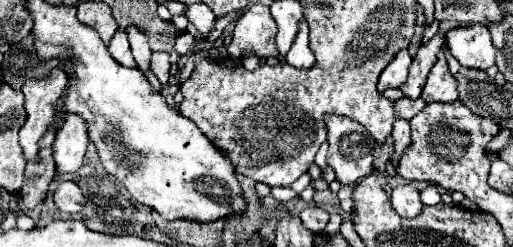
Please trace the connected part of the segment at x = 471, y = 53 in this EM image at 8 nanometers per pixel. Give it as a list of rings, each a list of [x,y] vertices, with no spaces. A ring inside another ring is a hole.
[[[482,24],[458,26],[448,30],[446,48],[466,68],[486,70],[496,60],[496,48],[492,44],[490,32]]]

